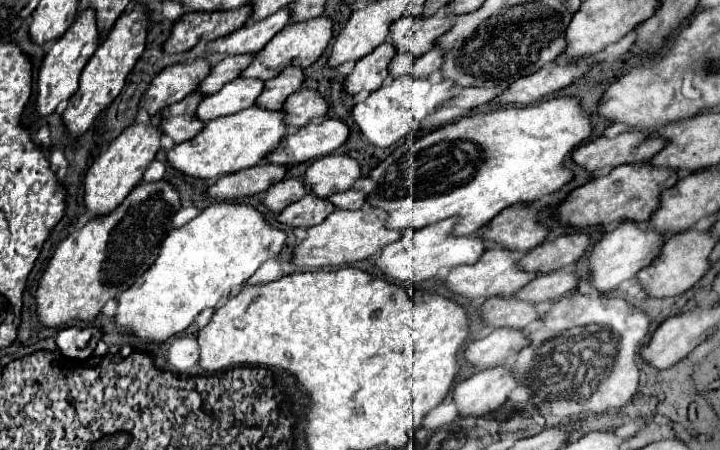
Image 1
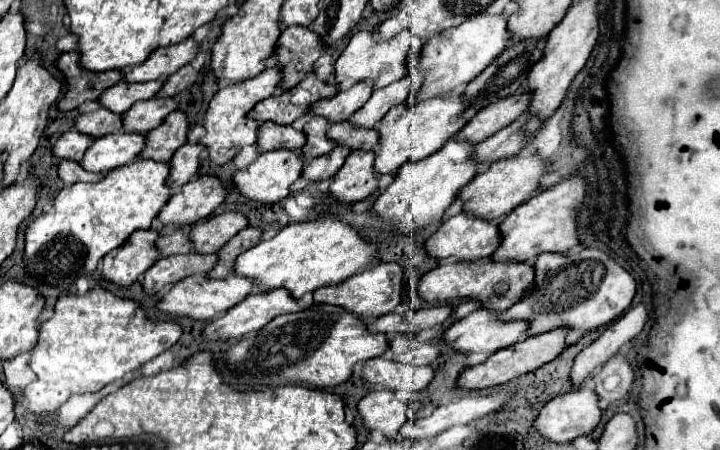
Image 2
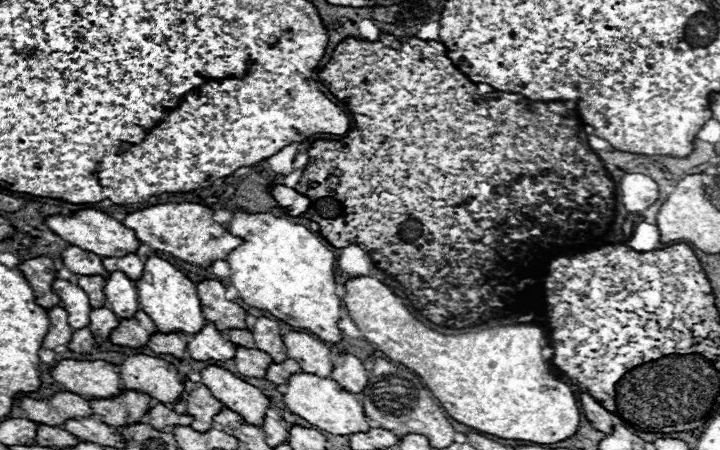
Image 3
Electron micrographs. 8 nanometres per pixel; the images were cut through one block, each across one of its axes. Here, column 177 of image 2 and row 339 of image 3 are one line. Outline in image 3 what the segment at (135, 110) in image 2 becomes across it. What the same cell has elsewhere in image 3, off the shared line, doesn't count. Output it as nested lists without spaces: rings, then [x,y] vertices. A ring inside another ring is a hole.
[[[106,306],[90,312],[90,326],[88,328],[92,330],[92,334],[96,338],[108,340],[110,338],[110,332],[114,328],[118,328],[118,324],[120,324],[120,318],[112,310],[108,310]]]

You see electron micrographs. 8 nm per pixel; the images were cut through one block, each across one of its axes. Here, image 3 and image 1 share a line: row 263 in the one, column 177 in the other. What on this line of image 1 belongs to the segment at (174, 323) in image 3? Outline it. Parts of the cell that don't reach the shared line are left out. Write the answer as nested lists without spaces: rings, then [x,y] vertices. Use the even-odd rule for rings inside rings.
[[[258,106],[246,108],[230,116],[216,118],[208,122],[198,136],[174,146],[168,152],[168,162],[180,172],[204,180],[216,180],[224,174],[256,166],[260,162],[266,162],[266,156],[280,146],[288,128],[284,120],[286,120],[284,110],[278,112],[278,110],[258,108]]]

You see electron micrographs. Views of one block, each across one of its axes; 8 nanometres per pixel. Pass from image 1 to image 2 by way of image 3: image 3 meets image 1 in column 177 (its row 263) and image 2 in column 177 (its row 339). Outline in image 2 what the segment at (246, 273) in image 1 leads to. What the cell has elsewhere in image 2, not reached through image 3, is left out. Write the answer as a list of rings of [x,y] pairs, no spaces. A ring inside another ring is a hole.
[[[94,286],[86,294],[64,290],[54,306],[54,316],[40,326],[38,344],[30,358],[30,368],[36,378],[24,388],[28,410],[34,414],[56,412],[70,396],[84,392],[98,392],[106,384],[128,376],[138,370],[144,362],[172,348],[182,336],[182,326],[176,320],[150,320],[142,312],[142,304],[132,298],[116,296],[108,288]]]

